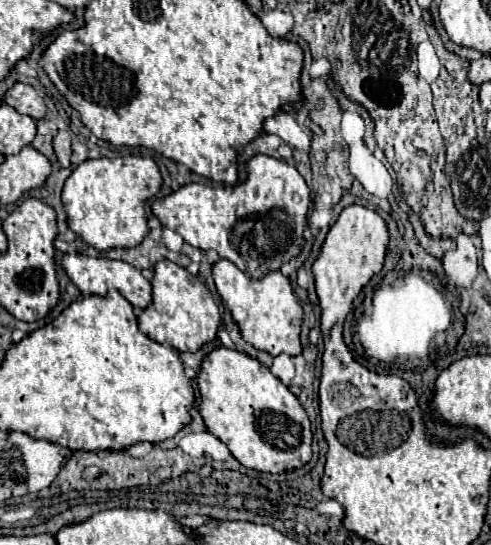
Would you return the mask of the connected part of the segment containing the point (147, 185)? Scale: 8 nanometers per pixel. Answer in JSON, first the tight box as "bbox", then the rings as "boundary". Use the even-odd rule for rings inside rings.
{"bbox":[61,157,163,251],"boundary":[[[117,157],[117,159],[87,159],[77,165],[65,181],[61,201],[67,211],[69,227],[97,251],[131,249],[141,245],[149,235],[145,217],[145,203],[163,187],[159,167],[145,157]]]}

